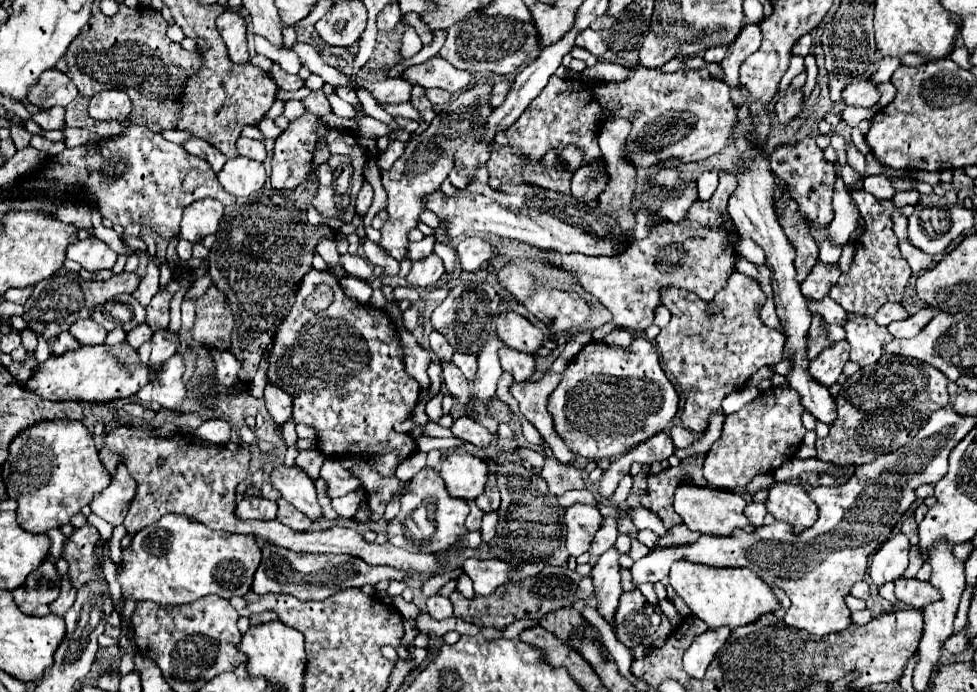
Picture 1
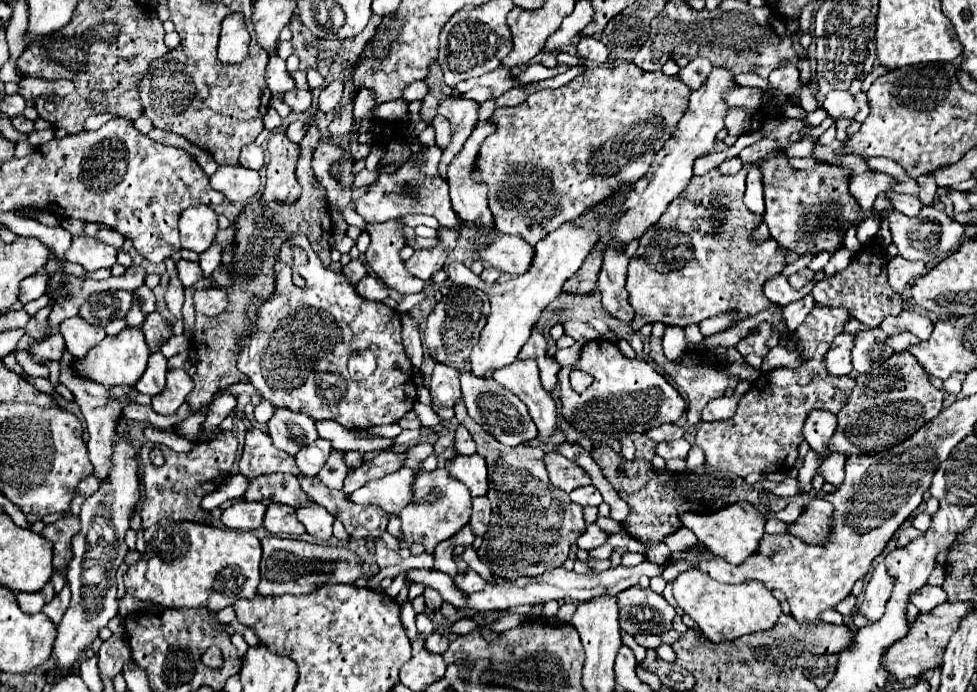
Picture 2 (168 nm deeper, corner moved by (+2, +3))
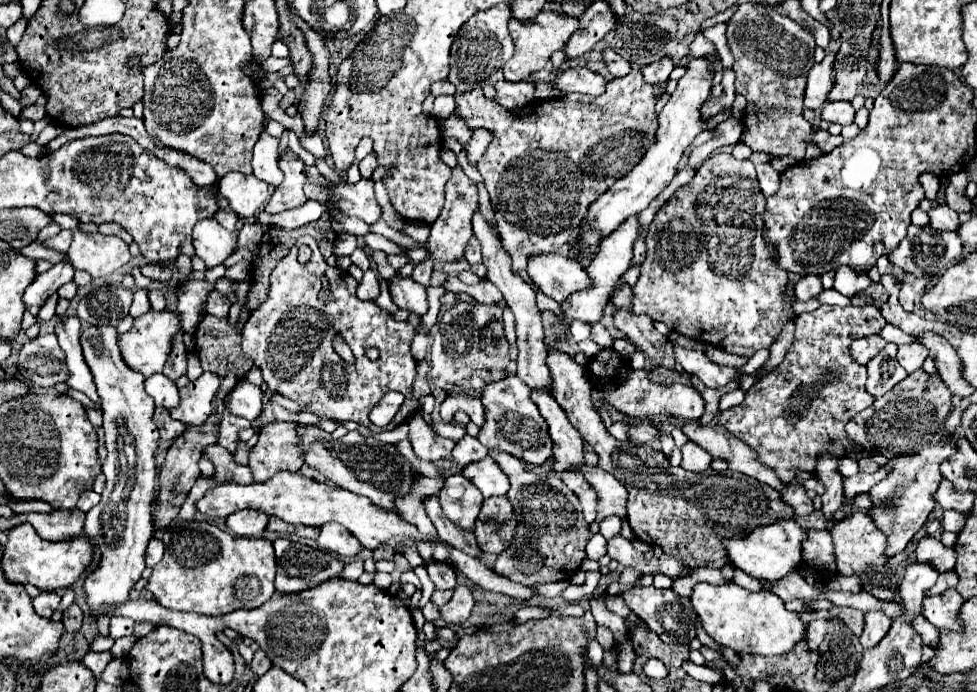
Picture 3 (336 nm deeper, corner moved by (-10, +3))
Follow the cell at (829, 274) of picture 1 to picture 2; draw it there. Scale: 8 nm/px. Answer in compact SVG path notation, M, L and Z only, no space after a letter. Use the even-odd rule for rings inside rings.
M812 295L808 297L802 297L800 301L794 301L790 305L786 305L786 311L784 311L784 319L788 321L788 325L792 327L792 331L796 331L800 327L800 323L806 319L806 315L814 309L816 301Z

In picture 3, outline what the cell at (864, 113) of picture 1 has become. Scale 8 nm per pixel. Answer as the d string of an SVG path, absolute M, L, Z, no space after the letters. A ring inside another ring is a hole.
M814 131L814 135L812 135L812 139L810 139L822 153L830 153L834 147L838 147L840 143L842 143L842 137L838 135L838 137L834 137L834 135L830 135L828 131Z

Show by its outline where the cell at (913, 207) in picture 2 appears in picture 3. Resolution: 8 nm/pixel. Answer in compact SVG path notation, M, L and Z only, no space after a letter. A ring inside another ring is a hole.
M938 205L936 209L930 209L928 211L930 215L930 225L934 229L940 229L940 231L958 231L960 229L960 219L958 219L958 213L952 211L948 205Z

